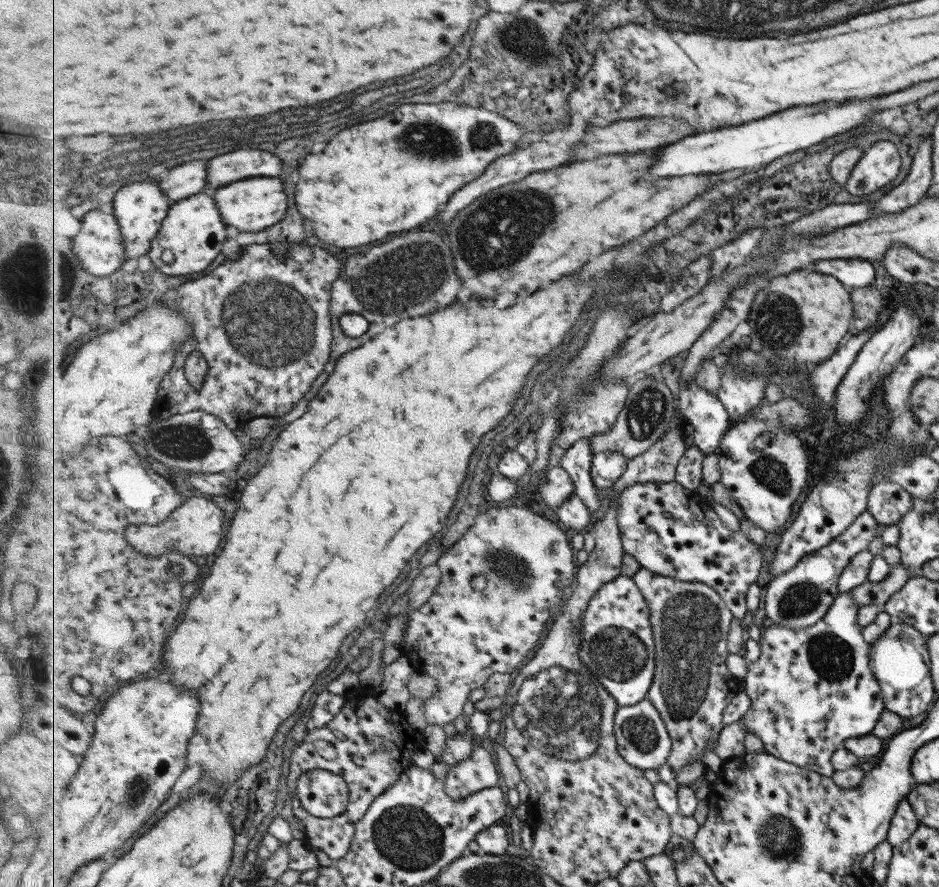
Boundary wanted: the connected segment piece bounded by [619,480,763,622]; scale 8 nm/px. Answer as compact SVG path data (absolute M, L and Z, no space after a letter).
M676 480L673 482L644 482L637 483L625 488L619 496L619 529L621 529L621 537L625 551L635 558L640 564L640 567L650 569L651 572L658 573L661 576L668 576L675 580L687 581L687 582L704 582L705 584L711 585L726 601L727 606L732 610L734 616L737 617L741 622L743 616L751 615L747 612L747 592L751 588L751 584L757 583L759 576L761 576L761 564L763 564L763 552L761 552L761 546L751 542L743 532L733 532L731 528L725 526L725 522L721 522L721 518L715 514L715 510L711 508L710 502L708 502L704 496L699 495L695 490L690 490L682 487Z

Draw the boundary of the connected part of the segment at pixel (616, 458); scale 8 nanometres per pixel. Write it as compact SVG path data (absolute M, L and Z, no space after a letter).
M613 451L594 453L591 474L595 488L612 489L628 469L628 461L623 453Z

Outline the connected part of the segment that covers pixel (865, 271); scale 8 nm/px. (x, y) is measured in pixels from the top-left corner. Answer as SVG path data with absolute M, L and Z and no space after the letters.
M863 259L817 260L810 269L830 274L852 288L869 286L875 278L871 262Z

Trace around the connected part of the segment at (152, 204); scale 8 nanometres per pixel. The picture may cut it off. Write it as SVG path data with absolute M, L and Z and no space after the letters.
M157 179L137 180L118 190L118 195L113 198L114 215L119 221L126 246L126 256L129 259L137 260L149 254L151 245L167 218L170 205L169 197L163 192Z

